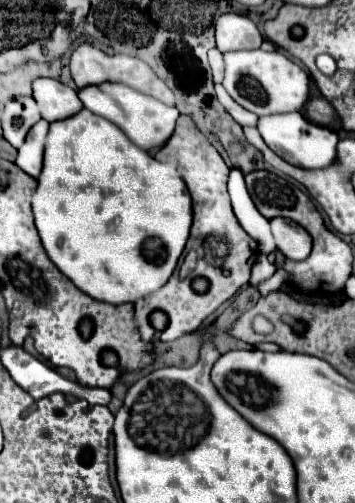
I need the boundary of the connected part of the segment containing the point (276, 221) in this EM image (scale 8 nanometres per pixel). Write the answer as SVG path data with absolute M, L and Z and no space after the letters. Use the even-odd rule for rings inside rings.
M272 218L270 226L272 226L276 246L286 258L290 258L290 260L308 258L308 254L312 250L312 238L308 236L308 232L302 226L294 224L286 218Z

